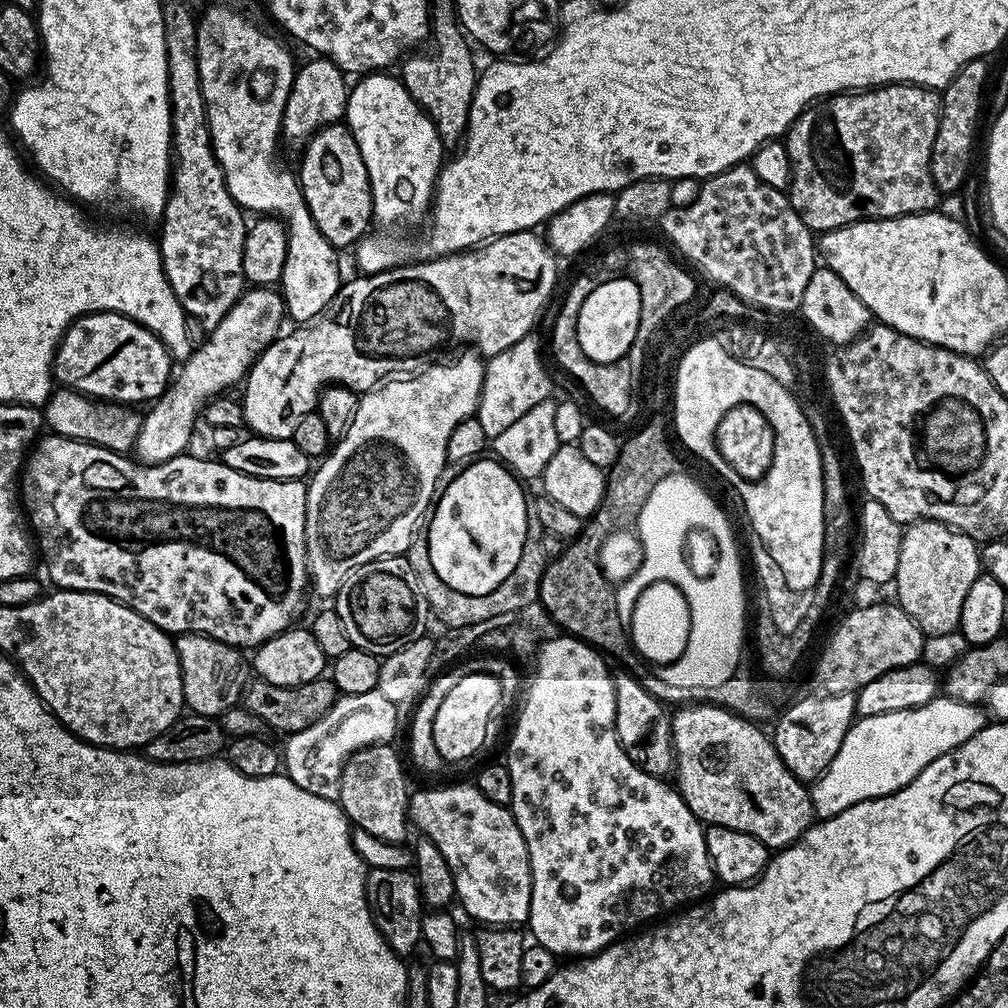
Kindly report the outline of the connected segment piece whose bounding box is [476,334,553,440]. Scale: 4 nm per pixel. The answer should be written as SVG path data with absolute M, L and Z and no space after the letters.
M529 334L519 339L514 346L508 347L504 351L500 351L496 356L489 357L485 363L485 374L483 380L483 388L480 391L479 406L476 411L476 419L482 425L482 430L491 440L502 434L503 431L511 425L518 422L523 414L531 407L542 403L549 399L553 394L552 380L544 368L544 364L540 358L540 344L534 334Z

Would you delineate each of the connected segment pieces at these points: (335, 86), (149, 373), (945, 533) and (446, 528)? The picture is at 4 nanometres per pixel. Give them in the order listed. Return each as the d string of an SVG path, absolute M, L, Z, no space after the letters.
M312 58L316 60L308 60L304 65L295 69L292 77L292 85L290 86L290 94L286 98L286 106L282 114L282 122L280 123L280 135L283 143L297 144L303 146L311 140L314 133L322 128L329 128L332 124L339 124L347 117L348 114L348 94L349 85L344 85L346 74L332 60L323 58Z
M91 312L89 316L80 316L72 321L65 330L60 344L56 347L56 356L52 360L52 375L57 385L72 388L85 396L125 406L136 406L132 404L140 404L143 400L159 400L160 395L170 387L174 376L172 367L174 361L168 347L146 326L117 312Z
M933 520L909 524L903 534L894 581L895 599L901 610L929 636L957 631L966 593L982 575L982 552L977 541Z
M484 459L461 467L460 473L443 485L434 504L436 517L426 529L430 562L434 562L438 578L446 586L462 590L462 594L480 595L506 581L518 566L523 544L530 537L530 500L528 504L521 481L499 460Z

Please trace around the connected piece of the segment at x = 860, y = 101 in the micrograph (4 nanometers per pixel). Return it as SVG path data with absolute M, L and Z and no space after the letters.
M881 84L879 88L842 92L817 99L809 104L802 115L788 127L784 140L792 171L792 180L788 184L786 195L804 225L812 229L813 233L823 234L847 224L857 224L860 220L893 220L895 216L910 216L913 212L933 211L939 205L936 203L942 200L942 193L936 189L936 183L930 174L930 154L934 150L934 138L938 134L940 121L940 98L939 91L923 88L920 84Z

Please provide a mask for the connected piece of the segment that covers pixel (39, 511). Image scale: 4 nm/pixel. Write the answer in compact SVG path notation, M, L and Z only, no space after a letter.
M48 434L35 441L23 465L18 480L18 496L30 525L31 535L38 545L38 556L48 567L48 576L55 587L69 592L101 592L133 608L142 618L154 622L169 634L209 636L241 650L252 650L283 632L293 623L296 611L304 604L304 591L309 591L310 577L306 558L306 498L308 486L304 480L267 480L242 474L219 459L203 460L200 456L175 456L161 464L133 462L127 455L88 444L85 440L71 440L65 436Z

